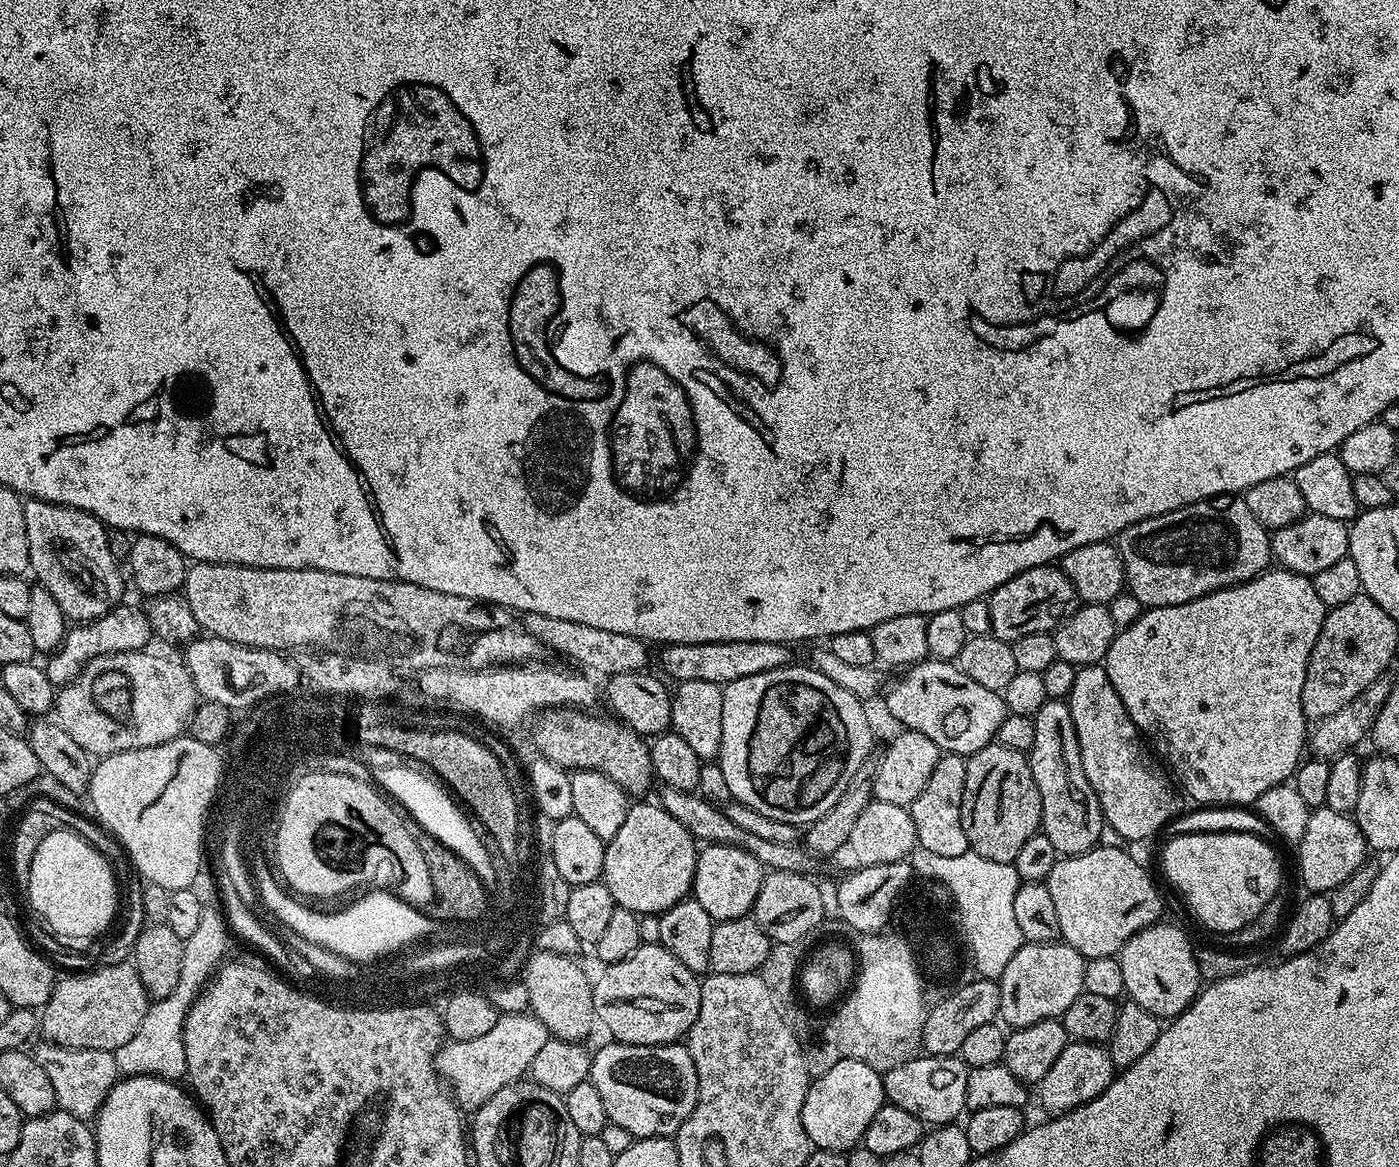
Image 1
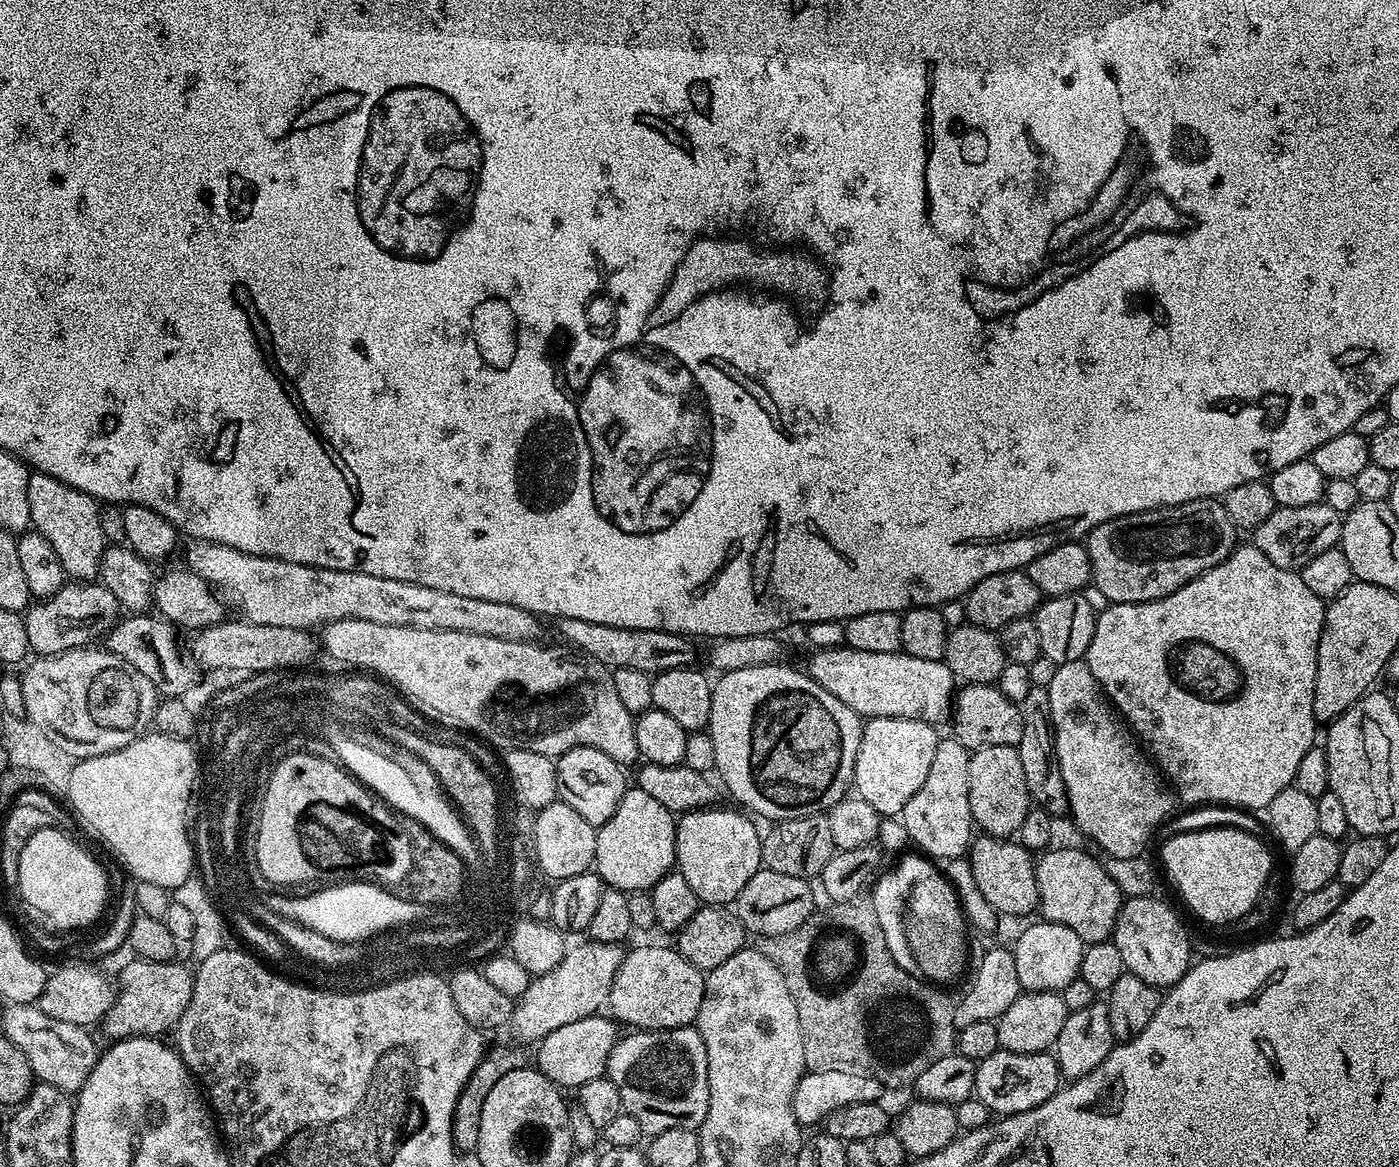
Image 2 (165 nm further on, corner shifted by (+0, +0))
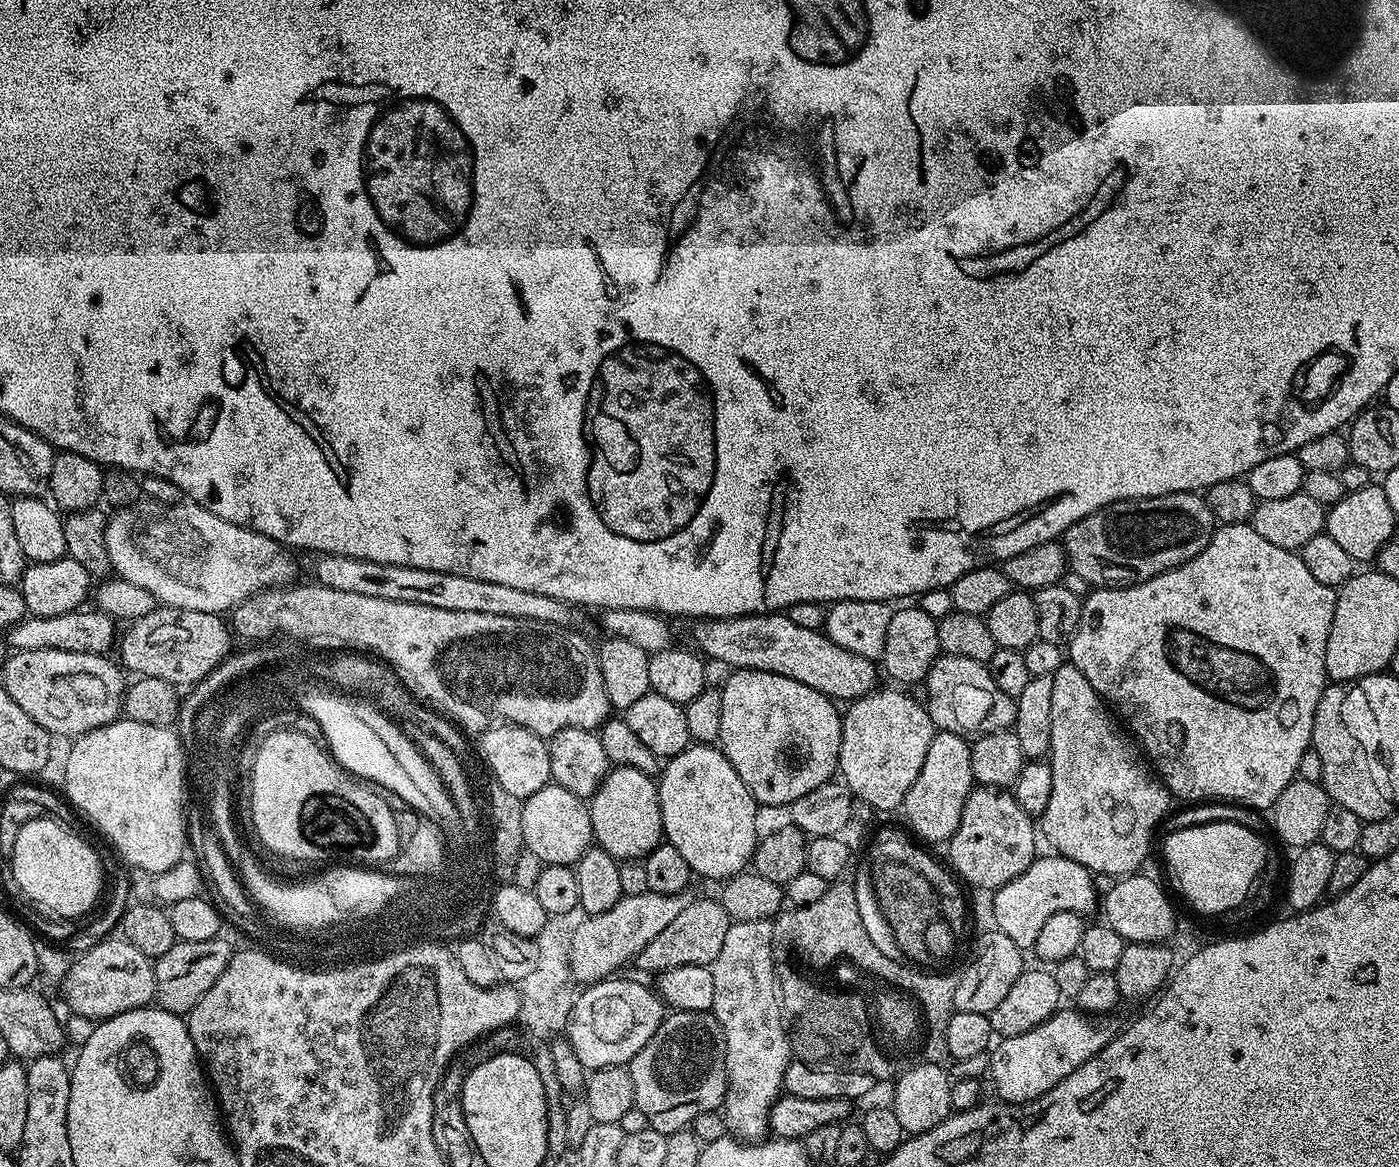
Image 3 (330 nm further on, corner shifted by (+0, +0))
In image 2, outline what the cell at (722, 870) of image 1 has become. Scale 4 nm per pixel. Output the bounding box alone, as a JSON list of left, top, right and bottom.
[675,807,762,906]

